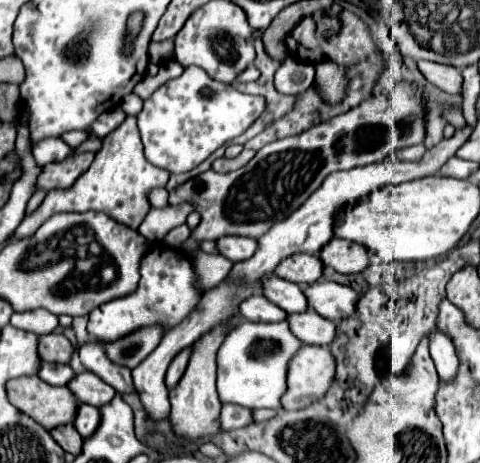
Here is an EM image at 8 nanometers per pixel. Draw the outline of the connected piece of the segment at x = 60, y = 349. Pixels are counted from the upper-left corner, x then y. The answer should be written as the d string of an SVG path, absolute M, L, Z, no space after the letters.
M42 334L38 336L38 356L52 364L68 364L72 356L72 344L62 334Z

